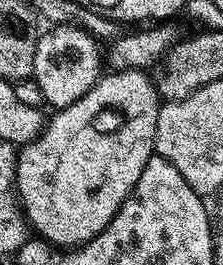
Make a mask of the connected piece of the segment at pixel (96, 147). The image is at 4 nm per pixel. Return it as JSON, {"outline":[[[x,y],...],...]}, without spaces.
{"outline":[[[139,69],[109,71],[98,76],[97,82],[75,103],[71,103],[65,109],[56,110],[52,114],[54,117],[50,116],[48,118],[45,128],[41,130],[41,134],[30,145],[20,146],[17,155],[17,196],[21,202],[26,221],[36,232],[37,229],[41,232],[38,234],[44,240],[58,247],[83,245],[95,235],[99,235],[99,231],[103,231],[107,227],[107,223],[111,223],[111,219],[115,219],[119,207],[131,195],[135,183],[139,183],[139,175],[143,175],[143,167],[147,167],[149,160],[155,156],[155,127],[162,104],[161,98],[157,95],[157,87],[148,72]]]}

